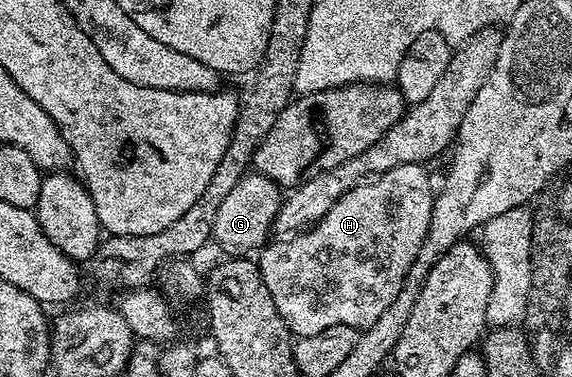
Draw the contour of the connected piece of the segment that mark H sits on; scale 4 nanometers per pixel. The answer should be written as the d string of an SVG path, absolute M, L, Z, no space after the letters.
M423 164L399 165L371 179L365 179L360 184L355 185L353 189L348 189L346 195L342 195L338 199L338 203L334 203L334 207L330 207L330 211L326 211L324 218L316 222L315 225L289 236L287 239L276 239L280 241L274 243L272 241L263 246L262 252L259 254L261 257L258 257L260 274L270 291L270 295L274 299L274 307L278 307L282 319L288 324L289 329L292 330L296 337L318 335L318 331L326 331L326 327L338 327L339 325L363 331L372 326L374 319L378 319L378 315L382 315L382 311L386 311L386 307L390 307L390 303L394 303L398 291L402 291L402 283L406 279L406 275L410 271L410 267L426 239L426 231L430 227L434 185L432 189L432 181L428 178L428 173L424 169L427 168Z

